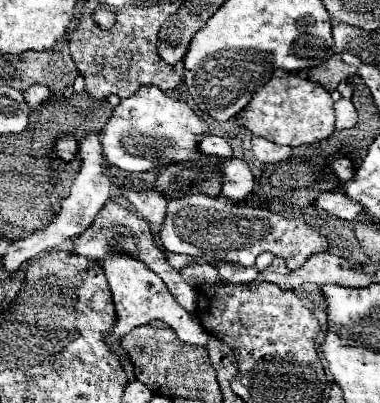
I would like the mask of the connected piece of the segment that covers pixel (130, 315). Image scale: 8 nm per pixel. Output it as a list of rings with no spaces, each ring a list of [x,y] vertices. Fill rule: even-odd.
[[[110,254],[110,256],[104,258],[104,266],[102,268],[104,268],[104,274],[108,278],[112,300],[114,300],[114,308],[116,308],[116,324],[104,336],[104,342],[110,344],[114,354],[118,354],[128,380],[134,378],[134,372],[132,372],[132,364],[126,358],[126,352],[120,346],[120,340],[122,340],[122,336],[126,336],[136,326],[150,324],[154,320],[162,320],[178,334],[178,338],[182,342],[196,344],[196,346],[206,346],[208,332],[204,332],[204,328],[196,320],[192,320],[188,316],[188,312],[170,296],[170,292],[166,290],[166,284],[162,282],[162,278],[158,278],[156,274],[150,274],[150,270],[142,262],[138,262],[132,256],[126,256],[126,254]]]

